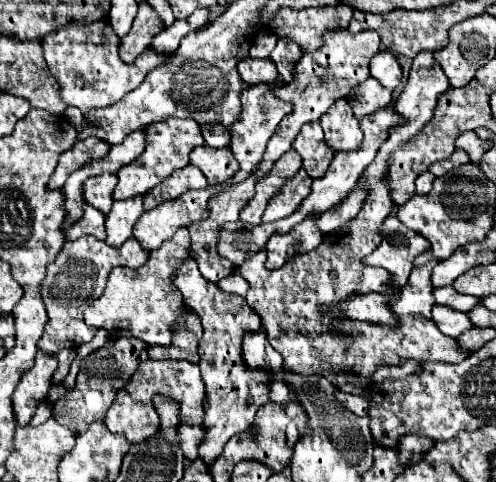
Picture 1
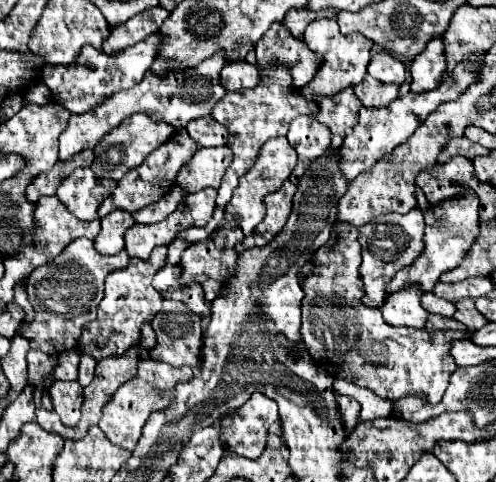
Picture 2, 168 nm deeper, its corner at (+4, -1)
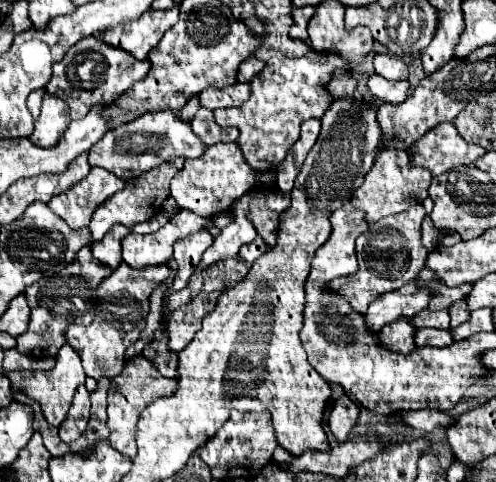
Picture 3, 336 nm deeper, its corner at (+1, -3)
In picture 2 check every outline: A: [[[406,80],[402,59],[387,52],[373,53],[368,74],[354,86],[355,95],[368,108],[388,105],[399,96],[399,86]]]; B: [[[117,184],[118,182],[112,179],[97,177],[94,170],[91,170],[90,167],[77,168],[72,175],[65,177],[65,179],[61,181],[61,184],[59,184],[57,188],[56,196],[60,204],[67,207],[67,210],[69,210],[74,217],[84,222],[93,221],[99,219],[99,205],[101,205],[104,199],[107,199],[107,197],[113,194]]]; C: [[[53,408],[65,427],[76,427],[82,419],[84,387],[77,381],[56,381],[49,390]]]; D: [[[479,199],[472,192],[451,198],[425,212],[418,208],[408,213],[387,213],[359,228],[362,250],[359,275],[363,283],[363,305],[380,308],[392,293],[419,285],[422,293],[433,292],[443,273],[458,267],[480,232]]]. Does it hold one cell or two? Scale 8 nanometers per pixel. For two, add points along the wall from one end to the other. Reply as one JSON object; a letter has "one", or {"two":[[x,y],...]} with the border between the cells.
{"A":{"two":[[367,74],[383,82],[397,83],[399,85]]},"B":"one","C":"one","D":{"two":[[424,212],[423,250],[413,262],[401,268],[390,279],[385,288],[385,300]]}}

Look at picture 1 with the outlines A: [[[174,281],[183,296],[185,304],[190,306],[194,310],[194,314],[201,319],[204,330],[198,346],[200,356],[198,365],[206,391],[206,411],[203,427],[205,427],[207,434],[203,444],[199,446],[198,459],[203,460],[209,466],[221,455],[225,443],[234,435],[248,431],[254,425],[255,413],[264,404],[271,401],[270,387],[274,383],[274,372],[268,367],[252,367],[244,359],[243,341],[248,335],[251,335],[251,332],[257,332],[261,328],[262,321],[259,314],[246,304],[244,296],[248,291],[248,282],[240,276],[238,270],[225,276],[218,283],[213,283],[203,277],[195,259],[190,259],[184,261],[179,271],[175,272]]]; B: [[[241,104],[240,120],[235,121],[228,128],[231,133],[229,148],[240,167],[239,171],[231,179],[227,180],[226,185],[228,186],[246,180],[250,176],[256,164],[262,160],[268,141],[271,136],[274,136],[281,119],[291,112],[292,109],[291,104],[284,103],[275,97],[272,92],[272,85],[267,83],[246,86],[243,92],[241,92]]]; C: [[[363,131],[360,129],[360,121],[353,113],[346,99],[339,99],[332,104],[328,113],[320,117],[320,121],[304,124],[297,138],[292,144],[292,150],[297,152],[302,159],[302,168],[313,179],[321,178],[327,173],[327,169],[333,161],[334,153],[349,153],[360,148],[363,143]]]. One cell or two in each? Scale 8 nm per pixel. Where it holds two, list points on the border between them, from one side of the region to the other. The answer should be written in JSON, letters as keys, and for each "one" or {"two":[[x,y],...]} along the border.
{"A":{"two":[[217,283],[223,291],[237,293],[243,297]]},"B":"one","C":{"two":[[320,121],[323,140],[333,153]]}}

